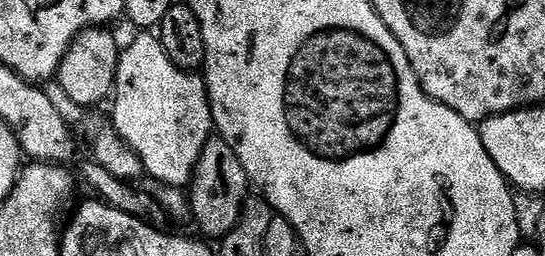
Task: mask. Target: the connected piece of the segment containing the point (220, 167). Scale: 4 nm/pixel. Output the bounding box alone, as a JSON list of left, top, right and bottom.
[191,137,246,237]

